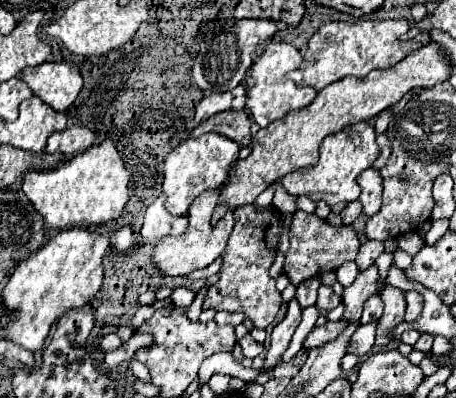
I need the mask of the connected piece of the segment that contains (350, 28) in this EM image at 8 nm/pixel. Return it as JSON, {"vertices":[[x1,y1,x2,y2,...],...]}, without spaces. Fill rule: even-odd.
{"vertices":[[405,19,397,21,357,21,357,23,327,23,323,25,311,39,309,49,305,53,305,61,299,67,299,73,289,73,289,79,293,79,297,85,311,85,317,91,325,85,339,81,347,75,353,77,367,77,377,67,391,67,399,63,403,57,407,57,413,49,419,49,421,45,427,45,431,41,429,33,419,33,411,41,401,41,401,35,409,31,409,23]]}

